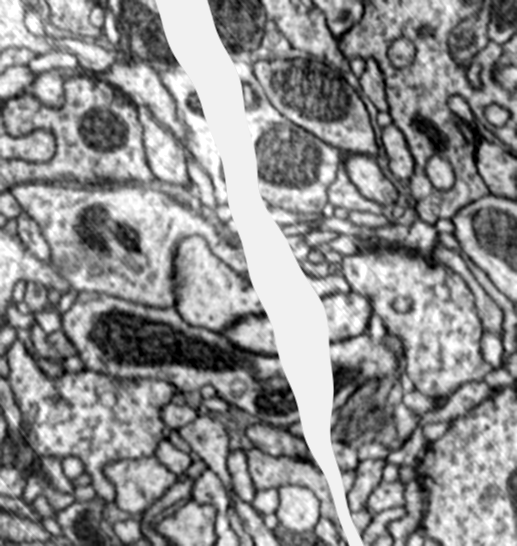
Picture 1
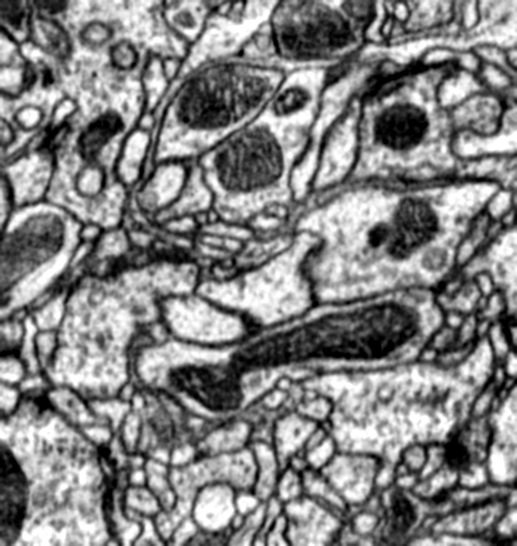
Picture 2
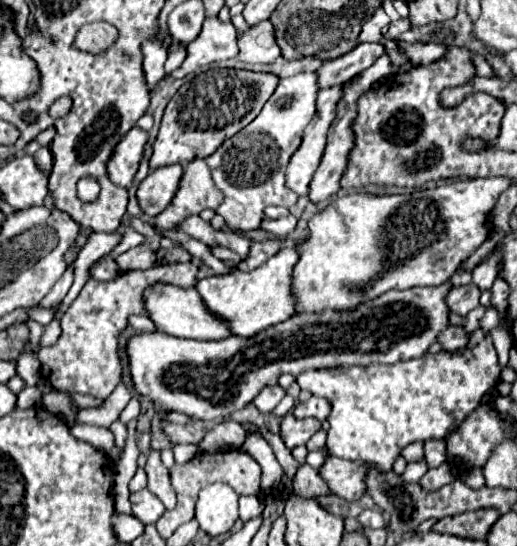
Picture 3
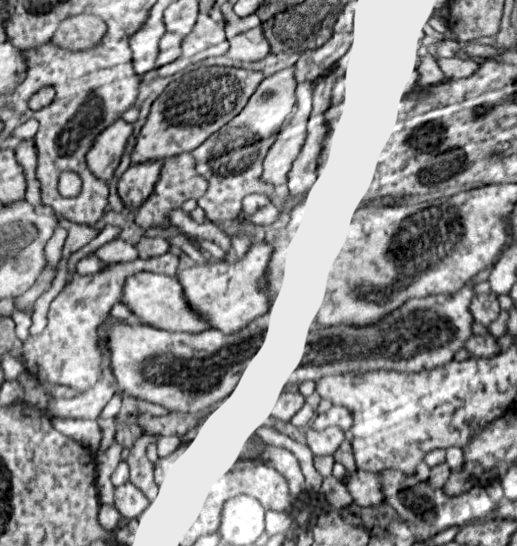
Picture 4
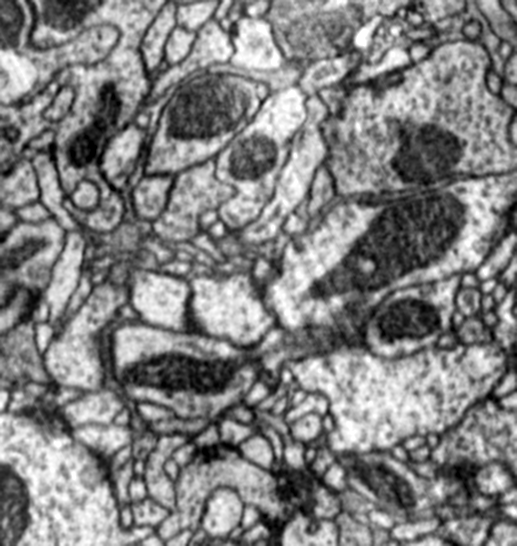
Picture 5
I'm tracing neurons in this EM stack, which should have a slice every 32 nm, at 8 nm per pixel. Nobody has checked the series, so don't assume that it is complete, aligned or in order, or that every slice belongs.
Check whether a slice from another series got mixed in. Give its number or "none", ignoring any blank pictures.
none

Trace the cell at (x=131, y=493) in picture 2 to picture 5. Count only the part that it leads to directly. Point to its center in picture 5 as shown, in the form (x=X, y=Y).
(x=146, y=513)

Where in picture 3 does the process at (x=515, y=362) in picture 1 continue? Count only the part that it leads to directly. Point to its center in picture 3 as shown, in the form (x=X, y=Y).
(x=0, y=372)

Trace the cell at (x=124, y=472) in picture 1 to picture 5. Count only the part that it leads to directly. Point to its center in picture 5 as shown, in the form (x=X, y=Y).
(x=335, y=477)

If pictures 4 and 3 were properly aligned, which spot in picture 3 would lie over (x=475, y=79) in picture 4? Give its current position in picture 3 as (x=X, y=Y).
(x=440, y=63)

